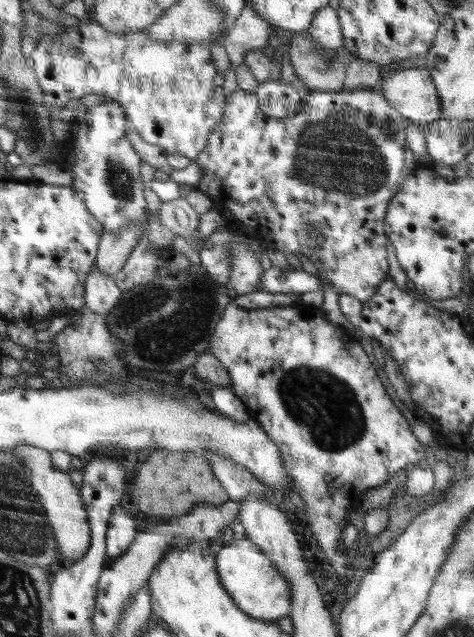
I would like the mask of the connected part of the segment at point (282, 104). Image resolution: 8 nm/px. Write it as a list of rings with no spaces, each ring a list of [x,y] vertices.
[[[265,81],[253,91],[260,101],[260,109],[276,119],[296,115],[304,101],[291,84],[284,81]]]

